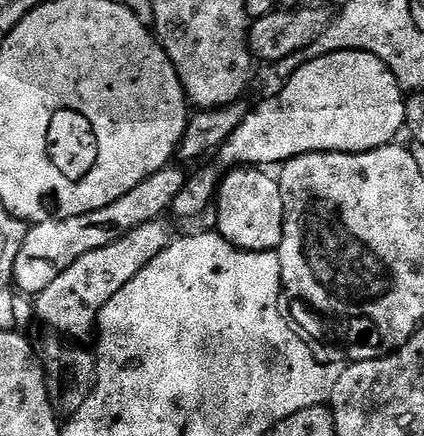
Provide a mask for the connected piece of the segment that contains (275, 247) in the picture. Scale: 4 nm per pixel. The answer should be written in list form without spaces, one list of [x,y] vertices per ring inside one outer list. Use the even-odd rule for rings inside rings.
[[[237,168],[227,175],[228,190],[221,189],[214,199],[214,210],[216,206],[215,229],[238,250],[279,251],[284,231],[284,205],[279,181],[273,175],[271,178],[268,174],[271,173],[260,168]]]

